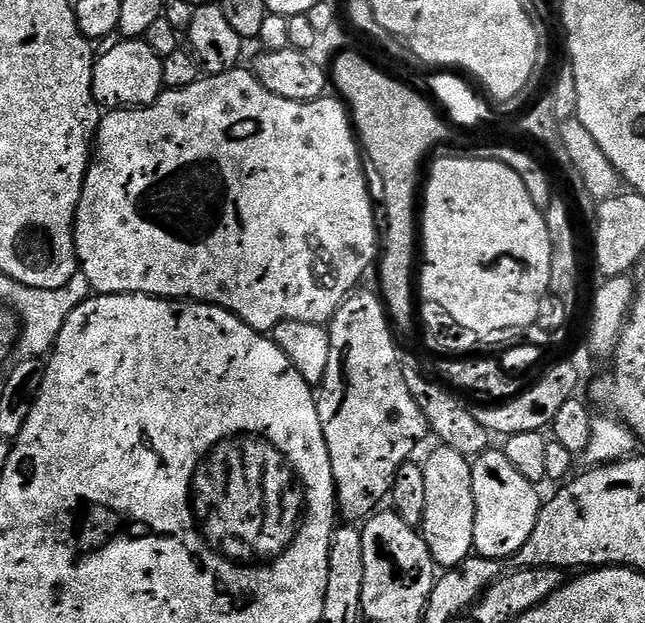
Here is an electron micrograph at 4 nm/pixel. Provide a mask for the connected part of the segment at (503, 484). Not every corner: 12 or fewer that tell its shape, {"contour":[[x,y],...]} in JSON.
{"contour":[[506,458],[471,461],[475,555],[507,561],[542,503]]}

